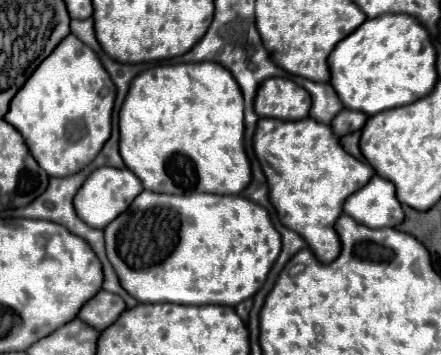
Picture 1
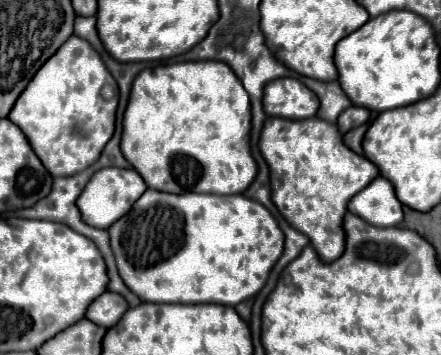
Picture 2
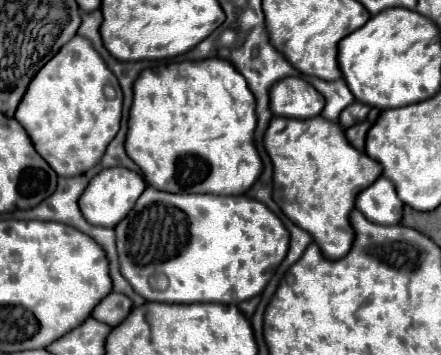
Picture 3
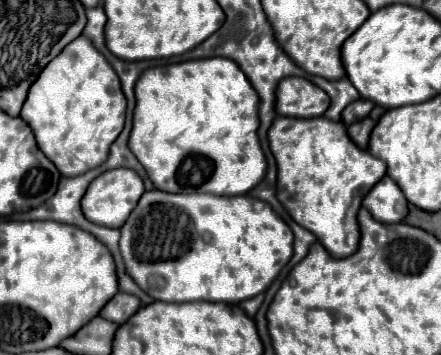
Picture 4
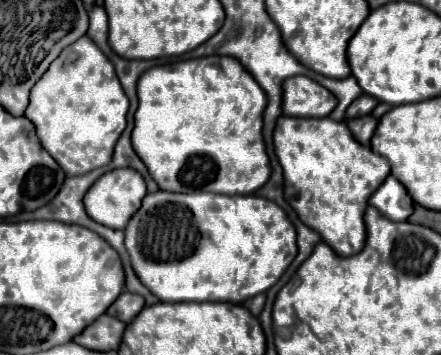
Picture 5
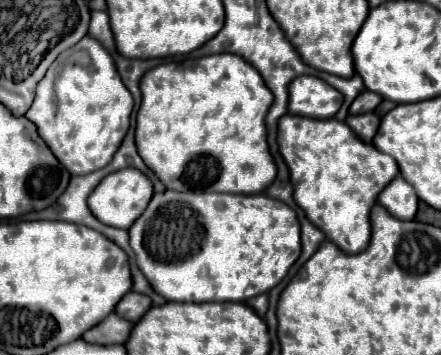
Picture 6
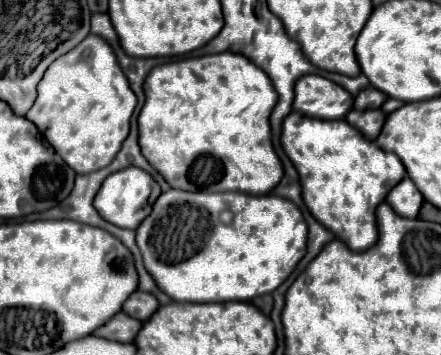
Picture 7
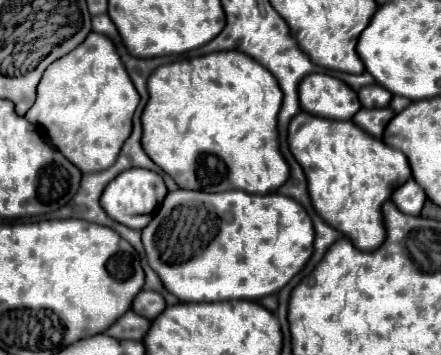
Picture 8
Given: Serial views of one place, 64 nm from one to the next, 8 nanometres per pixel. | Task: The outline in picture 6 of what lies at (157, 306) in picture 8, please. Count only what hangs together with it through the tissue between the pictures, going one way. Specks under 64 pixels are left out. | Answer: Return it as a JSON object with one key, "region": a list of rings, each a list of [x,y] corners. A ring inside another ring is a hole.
{"region":[[[128,292],[116,306],[116,314],[120,312],[122,318],[130,320],[130,322],[138,322],[152,306],[152,300],[146,294],[138,294],[138,292]]]}

